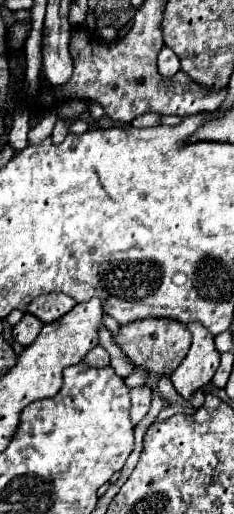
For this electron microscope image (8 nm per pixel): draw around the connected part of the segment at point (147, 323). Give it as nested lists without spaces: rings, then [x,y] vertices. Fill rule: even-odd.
[[[146,318],[146,320],[138,320],[138,322],[128,322],[126,326],[120,324],[120,332],[112,336],[114,342],[120,346],[122,354],[136,366],[148,372],[146,376],[146,384],[156,390],[156,384],[162,376],[172,374],[182,358],[186,356],[188,348],[190,348],[190,332],[186,328],[186,324],[182,322],[170,322],[164,318]]]

